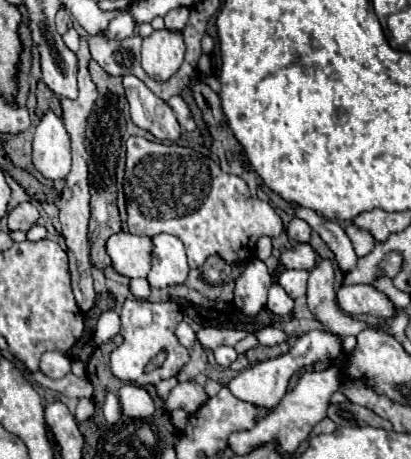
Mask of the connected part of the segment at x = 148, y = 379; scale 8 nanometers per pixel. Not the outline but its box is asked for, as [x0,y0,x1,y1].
[111,299,187,385]

